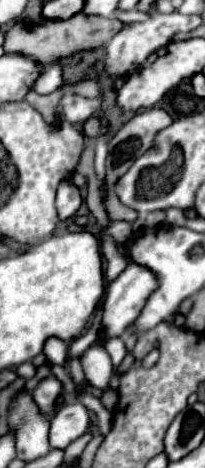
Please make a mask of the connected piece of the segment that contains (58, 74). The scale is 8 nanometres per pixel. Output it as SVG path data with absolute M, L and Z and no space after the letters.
M58 63L48 65L42 75L36 79L34 83L34 91L40 95L48 95L52 91L56 91L56 87L62 85L62 67Z

